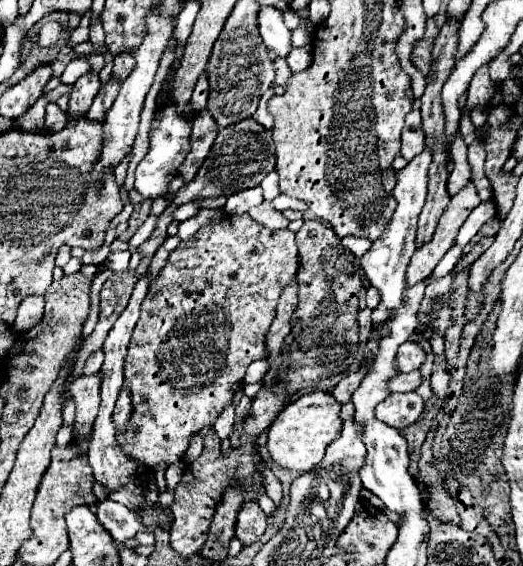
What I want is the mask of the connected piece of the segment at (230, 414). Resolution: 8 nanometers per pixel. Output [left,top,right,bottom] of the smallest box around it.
[213,404,235,441]

